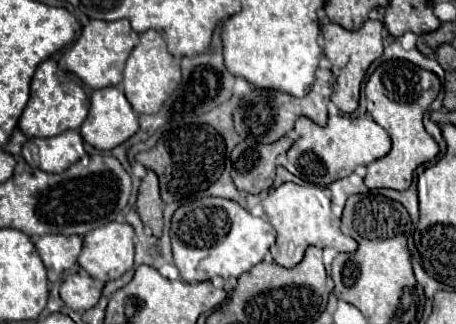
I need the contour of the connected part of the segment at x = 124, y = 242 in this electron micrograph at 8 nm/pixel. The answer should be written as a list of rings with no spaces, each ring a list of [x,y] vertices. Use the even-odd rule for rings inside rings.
[[[111,221],[83,237],[79,265],[95,279],[107,283],[133,267],[133,227]]]

